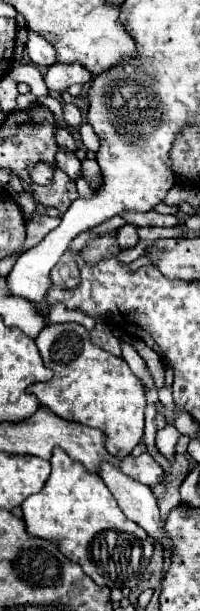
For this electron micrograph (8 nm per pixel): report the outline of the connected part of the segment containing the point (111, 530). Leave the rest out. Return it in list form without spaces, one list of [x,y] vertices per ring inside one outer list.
[[[56,447],[50,463],[52,473],[44,489],[22,503],[28,533],[32,537],[56,541],[60,551],[70,561],[78,563],[94,583],[118,587],[122,593],[128,593],[140,583],[150,561],[152,541],[148,533],[126,519],[104,481],[96,473],[86,471],[82,463],[70,459],[64,449]]]

